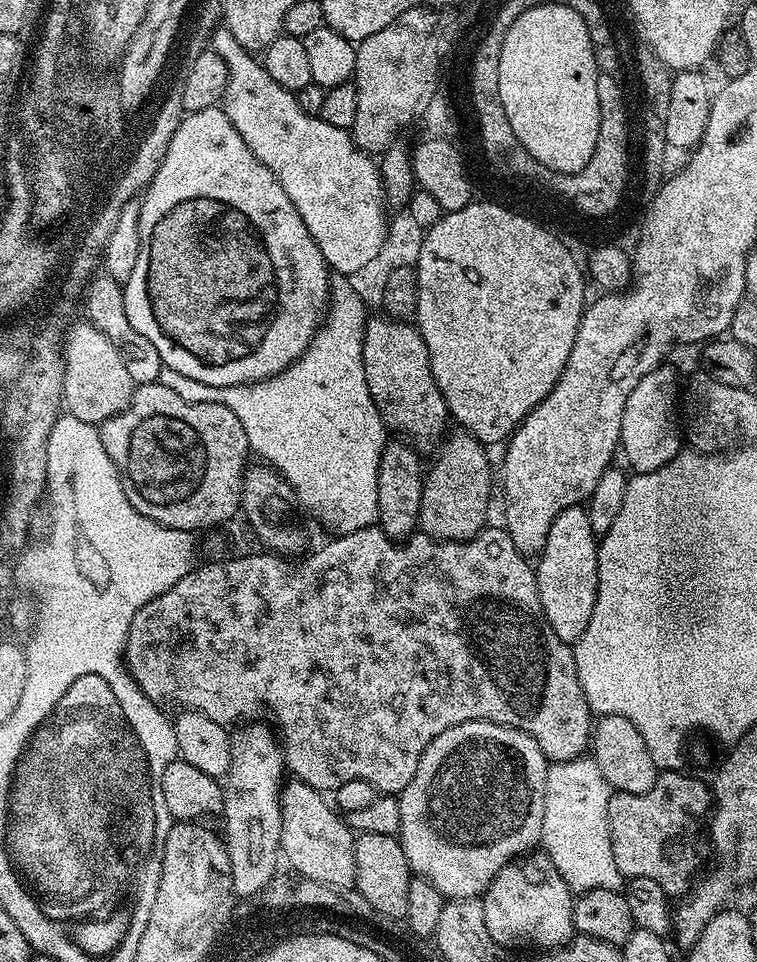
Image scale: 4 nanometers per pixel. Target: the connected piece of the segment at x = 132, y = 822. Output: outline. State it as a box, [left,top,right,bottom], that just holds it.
[8,674,157,918]

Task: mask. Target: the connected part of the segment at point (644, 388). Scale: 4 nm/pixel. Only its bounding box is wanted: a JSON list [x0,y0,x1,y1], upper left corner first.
[619,366,682,474]

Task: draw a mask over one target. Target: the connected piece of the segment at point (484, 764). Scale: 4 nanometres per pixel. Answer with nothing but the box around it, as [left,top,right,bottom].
[398,720,549,900]

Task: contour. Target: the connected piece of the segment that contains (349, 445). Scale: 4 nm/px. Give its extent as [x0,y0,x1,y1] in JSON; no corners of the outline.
[158,274,386,534]

